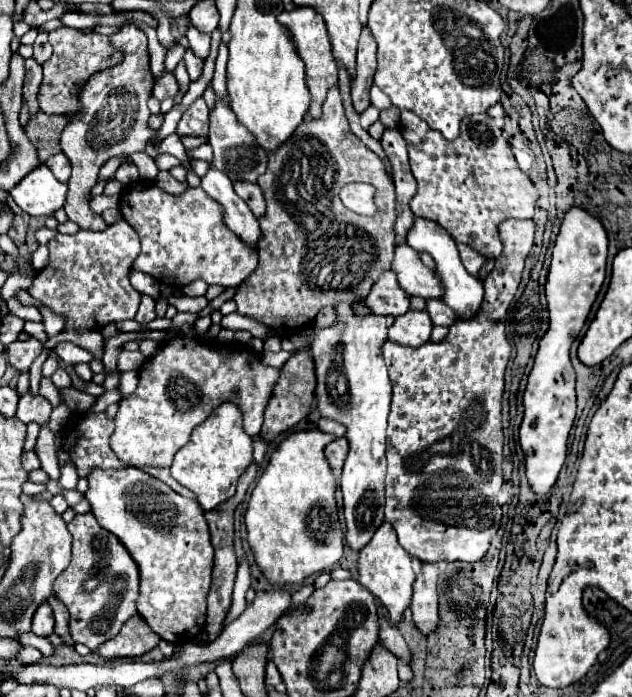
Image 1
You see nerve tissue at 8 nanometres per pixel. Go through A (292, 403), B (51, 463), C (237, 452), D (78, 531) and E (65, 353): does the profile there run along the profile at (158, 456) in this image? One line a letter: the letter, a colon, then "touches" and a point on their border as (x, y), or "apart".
A: touches (268, 401)
B: apart
C: touches (205, 419)
D: apart
E: apart

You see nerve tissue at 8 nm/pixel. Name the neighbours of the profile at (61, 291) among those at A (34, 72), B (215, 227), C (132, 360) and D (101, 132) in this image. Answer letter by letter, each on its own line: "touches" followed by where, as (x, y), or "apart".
A: apart
B: touches (138, 238)
C: apart
D: touches (94, 230)

